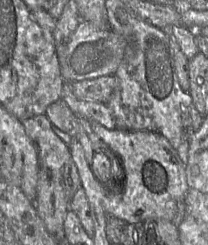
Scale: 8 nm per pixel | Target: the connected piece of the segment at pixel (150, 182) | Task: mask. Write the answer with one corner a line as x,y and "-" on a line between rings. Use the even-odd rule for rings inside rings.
90,121
90,127
92,131
100,138
100,140
105,143
109,149
119,158
120,163
123,167
124,171
124,178
122,181
122,184
119,184
120,182
120,177
116,180
116,184
112,183
112,187
114,187
114,193
112,194
111,192
105,192
104,190
104,197
102,199
102,207
104,211
106,212
107,215
111,215
113,217
116,217
118,219
121,219
127,223
143,223
146,220
152,220
152,219
163,219
167,221
172,221
174,217
177,214
177,210
179,206
183,203
184,197
187,192
187,181
186,181
186,173
185,173
185,164
181,161
180,157
177,154
176,149
174,149
169,141
160,133
153,132
153,131
145,131
145,130
140,130
140,131
125,131
125,130
120,130
120,129
113,129
113,130
108,130
101,124
99,124
96,121

